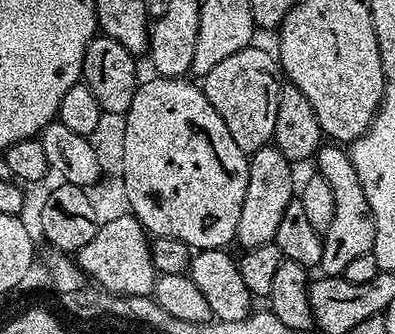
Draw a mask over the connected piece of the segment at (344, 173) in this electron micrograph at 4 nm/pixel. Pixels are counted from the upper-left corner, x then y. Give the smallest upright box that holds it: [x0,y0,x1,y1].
[314,145,374,276]

